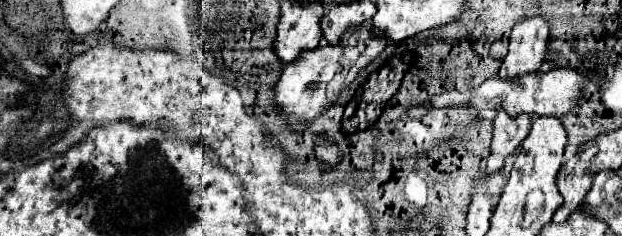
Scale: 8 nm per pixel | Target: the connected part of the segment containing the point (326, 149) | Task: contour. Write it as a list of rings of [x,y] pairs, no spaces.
[[[325,135],[315,137],[315,155],[323,163],[323,171],[339,165],[339,161],[341,161],[341,153],[339,153],[337,145],[329,143]]]

